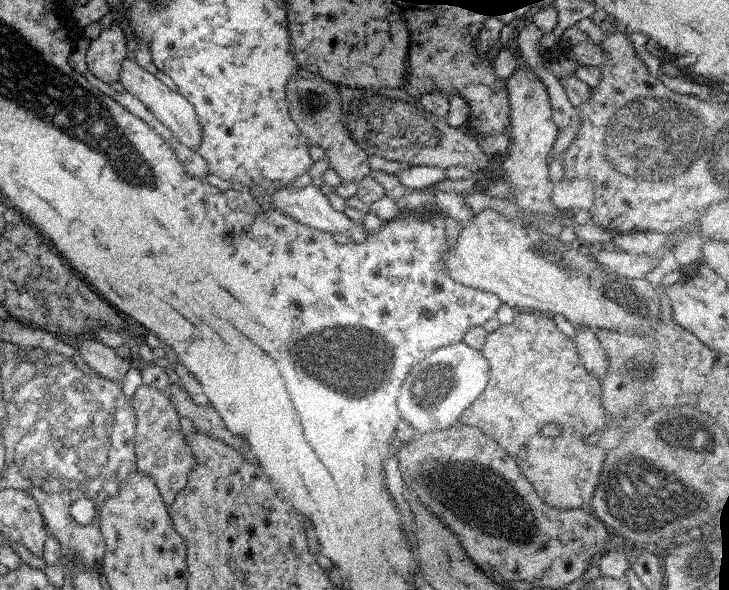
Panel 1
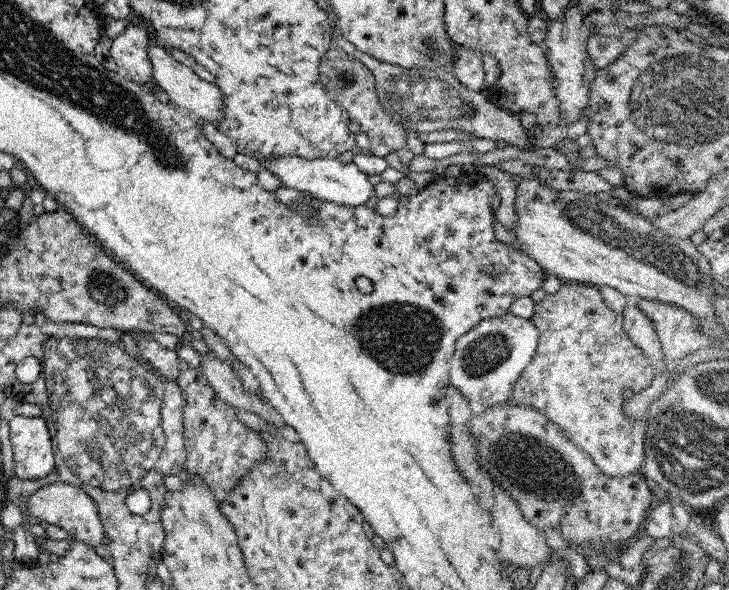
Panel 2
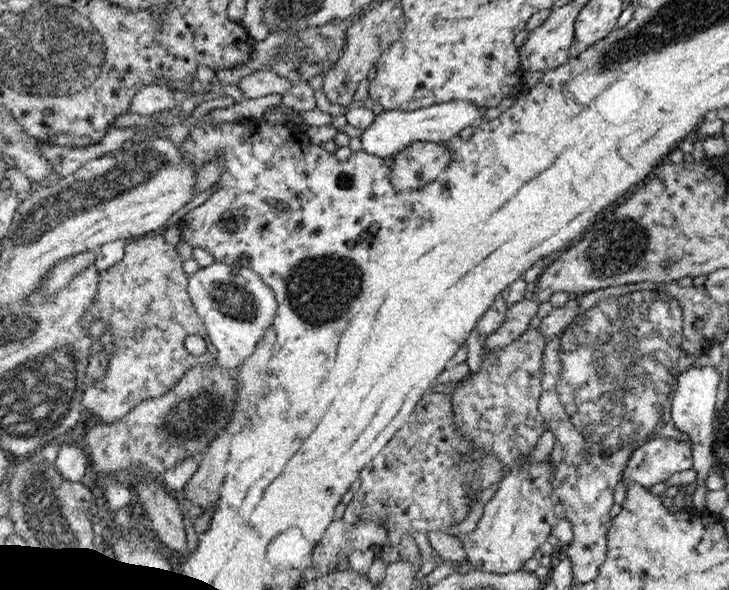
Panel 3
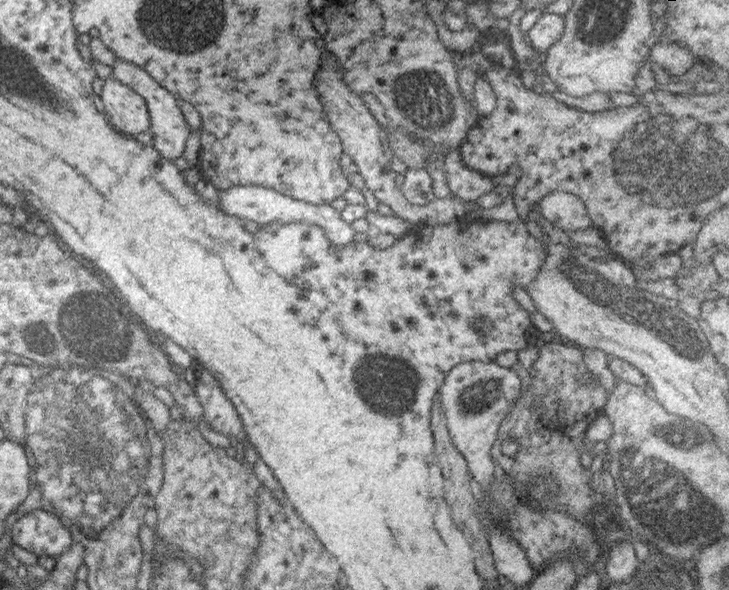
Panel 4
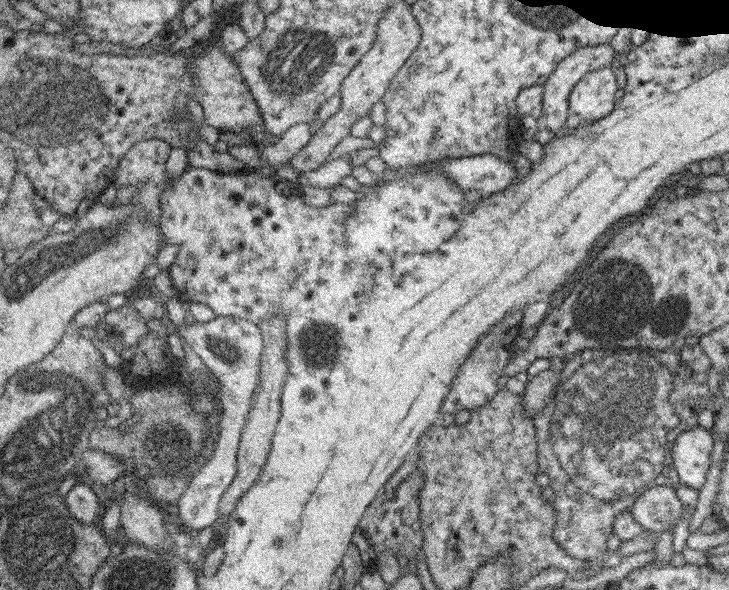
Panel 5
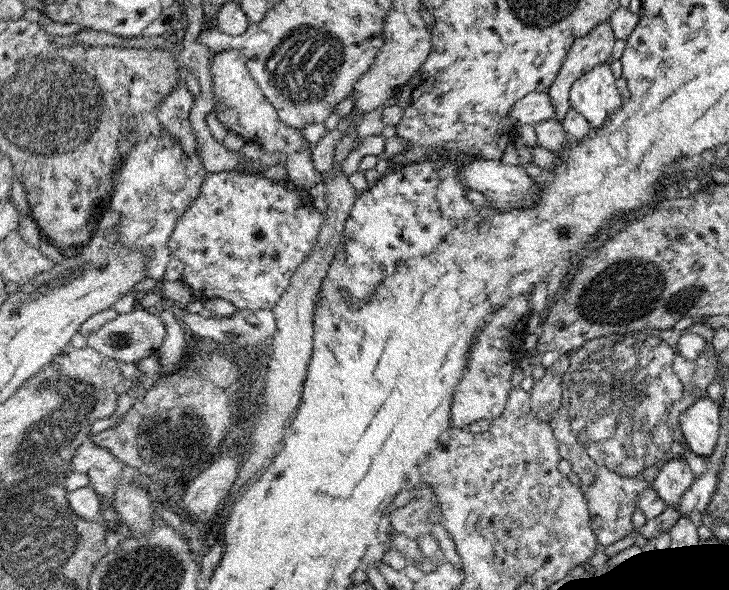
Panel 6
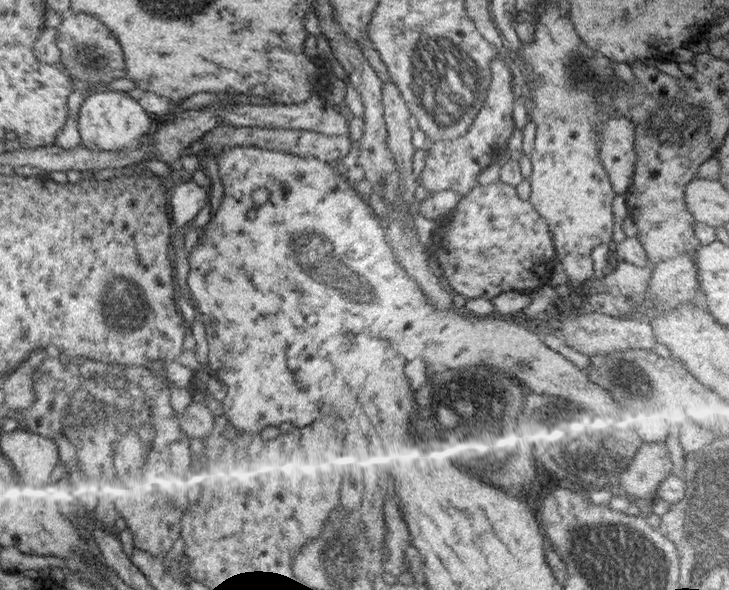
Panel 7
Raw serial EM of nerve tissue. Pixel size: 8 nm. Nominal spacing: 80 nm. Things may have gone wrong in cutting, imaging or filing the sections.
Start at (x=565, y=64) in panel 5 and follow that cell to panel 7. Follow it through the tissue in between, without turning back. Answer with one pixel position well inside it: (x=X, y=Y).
(x=90, y=57)

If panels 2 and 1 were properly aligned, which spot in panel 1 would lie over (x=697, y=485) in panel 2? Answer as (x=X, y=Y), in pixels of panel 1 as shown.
(x=645, y=526)

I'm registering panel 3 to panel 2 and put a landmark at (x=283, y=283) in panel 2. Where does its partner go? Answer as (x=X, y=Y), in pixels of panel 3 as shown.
(x=445, y=234)

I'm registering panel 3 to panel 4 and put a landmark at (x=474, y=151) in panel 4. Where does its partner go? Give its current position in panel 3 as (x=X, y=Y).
(x=244, y=53)

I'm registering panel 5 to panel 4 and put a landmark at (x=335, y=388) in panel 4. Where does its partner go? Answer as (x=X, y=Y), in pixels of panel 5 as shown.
(x=372, y=347)

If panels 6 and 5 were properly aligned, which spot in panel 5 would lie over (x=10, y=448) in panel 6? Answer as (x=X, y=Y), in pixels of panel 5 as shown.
(x=10, y=444)

